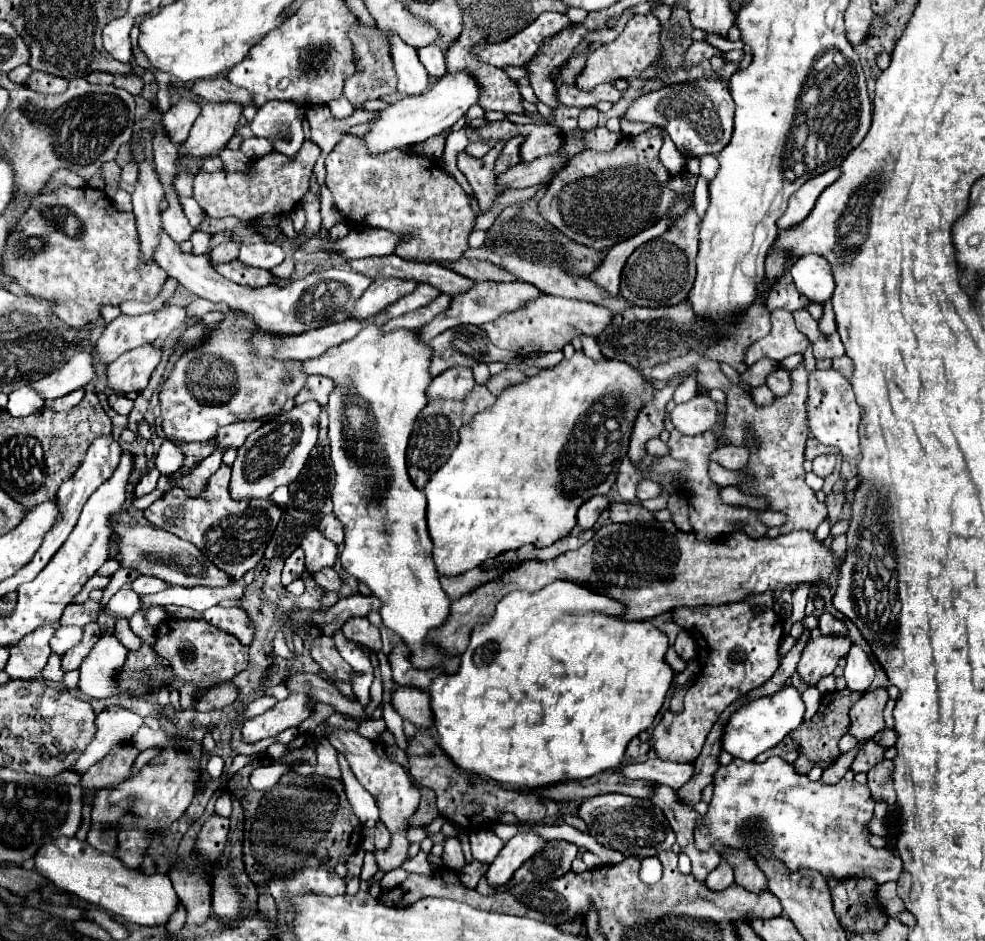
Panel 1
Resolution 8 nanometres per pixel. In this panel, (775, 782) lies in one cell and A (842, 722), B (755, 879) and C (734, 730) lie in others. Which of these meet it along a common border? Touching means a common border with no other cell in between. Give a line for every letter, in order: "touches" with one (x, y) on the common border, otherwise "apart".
A: touches (796, 771)
B: touches (736, 849)
C: touches (743, 760)

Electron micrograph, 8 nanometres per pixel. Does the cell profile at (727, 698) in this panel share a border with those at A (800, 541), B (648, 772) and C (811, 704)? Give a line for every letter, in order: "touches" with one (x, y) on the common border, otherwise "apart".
A: touches (726, 602)
B: touches (670, 760)
C: apart

